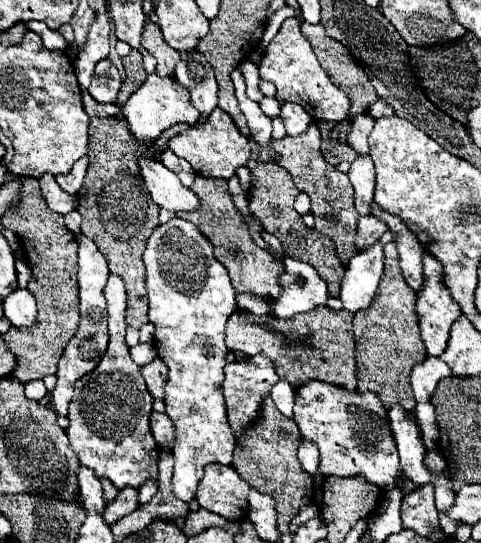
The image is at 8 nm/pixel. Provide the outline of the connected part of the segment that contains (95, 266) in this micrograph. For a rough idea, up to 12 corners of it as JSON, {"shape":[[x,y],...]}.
{"shape":[[79,236],[77,334],[57,370],[53,408],[67,416],[75,382],[103,358],[109,276],[105,256]]}

